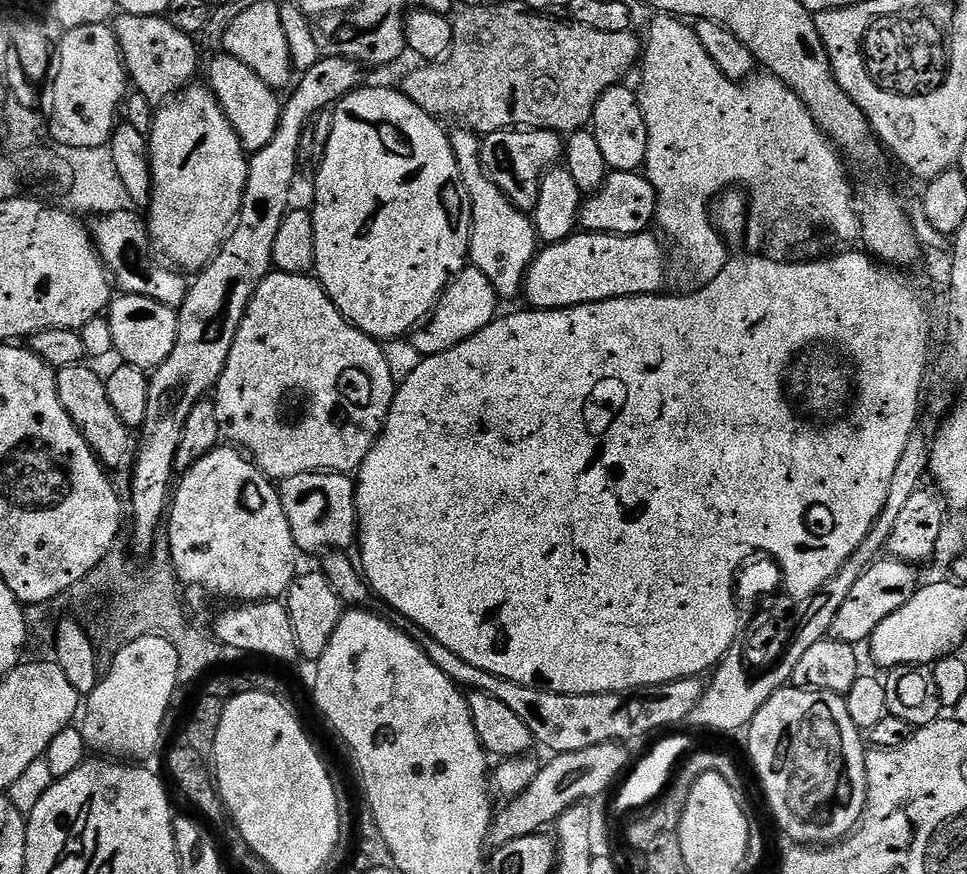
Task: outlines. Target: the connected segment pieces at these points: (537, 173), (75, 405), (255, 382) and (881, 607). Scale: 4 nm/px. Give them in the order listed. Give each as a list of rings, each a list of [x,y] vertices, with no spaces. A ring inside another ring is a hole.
[[[529,128],[527,130],[509,130],[492,132],[483,137],[480,145],[480,157],[484,173],[510,198],[510,202],[519,212],[535,213],[538,206],[540,183],[544,173],[557,167],[564,155],[564,140],[561,133],[551,132],[548,128]]]
[[[70,366],[56,372],[58,398],[74,426],[84,435],[84,440],[92,451],[100,457],[100,463],[113,473],[123,468],[131,469],[136,463],[137,437],[131,429],[124,427],[110,406],[107,383],[95,372],[92,366]]]
[[[275,270],[269,272],[268,277],[258,286],[256,297],[248,303],[248,313],[244,315],[244,321],[240,324],[240,335],[234,338],[230,358],[214,389],[214,397],[216,396],[214,411],[216,420],[220,423],[221,437],[229,445],[247,453],[252,463],[273,482],[283,482],[286,478],[307,472],[355,473],[370,454],[372,447],[376,445],[376,439],[379,438],[380,431],[384,429],[384,423],[388,420],[392,400],[396,397],[398,384],[397,381],[392,381],[392,368],[380,348],[383,347],[372,337],[367,336],[365,332],[359,332],[354,325],[349,324],[344,315],[336,309],[332,299],[324,293],[319,280],[311,275],[294,276]]]
[[[895,558],[884,559],[877,559],[875,564],[865,570],[862,578],[858,578],[858,582],[854,582],[854,590],[846,598],[846,602],[842,602],[842,606],[834,618],[830,633],[831,639],[841,640],[853,646],[860,646],[860,643],[863,645],[884,618],[894,614],[916,593],[918,589],[917,569],[913,565],[903,564],[901,560]]]

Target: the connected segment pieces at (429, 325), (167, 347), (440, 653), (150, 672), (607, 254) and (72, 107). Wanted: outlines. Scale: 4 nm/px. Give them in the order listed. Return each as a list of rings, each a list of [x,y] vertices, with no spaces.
[[[465,267],[440,296],[436,311],[427,323],[411,337],[412,344],[420,351],[421,357],[442,354],[478,334],[487,324],[497,319],[496,304],[498,305],[498,297],[494,286],[490,286],[490,280],[477,268]]]
[[[120,294],[113,299],[107,313],[108,329],[116,347],[115,355],[121,356],[125,365],[141,370],[154,370],[170,358],[176,345],[178,316],[173,309],[145,296]]]
[[[417,631],[414,639],[422,654],[426,654],[426,658],[430,658],[430,662],[434,662],[434,666],[438,666],[438,670],[442,670],[442,674],[446,674],[446,678],[453,680],[461,689],[490,694],[490,698],[498,698],[498,702],[514,710],[514,714],[526,722],[533,741],[537,745],[545,744],[552,754],[587,750],[592,746],[602,746],[603,743],[640,740],[659,728],[687,721],[706,687],[703,679],[689,678],[655,684],[649,688],[636,688],[632,692],[554,694],[545,688],[522,686],[506,678],[491,676],[486,670],[478,670],[478,666],[470,666],[470,662],[458,658],[454,650],[442,646],[442,642],[425,632]]]
[[[139,636],[135,642],[122,646],[110,672],[101,677],[84,704],[86,716],[80,729],[89,749],[108,758],[130,762],[150,757],[160,744],[164,720],[179,687],[178,672],[177,649],[164,638]]]
[[[606,232],[574,234],[563,244],[555,244],[543,249],[528,269],[528,279],[524,282],[523,295],[533,309],[551,310],[573,308],[583,304],[597,304],[614,298],[627,296],[650,296],[661,291],[664,284],[665,245],[652,237],[652,234],[639,236],[609,236]]]
[[[107,23],[91,24],[67,29],[63,35],[58,40],[60,65],[55,65],[56,81],[52,84],[51,143],[64,150],[102,147],[111,141],[112,129],[118,123],[116,111],[121,111],[130,92],[116,29]]]

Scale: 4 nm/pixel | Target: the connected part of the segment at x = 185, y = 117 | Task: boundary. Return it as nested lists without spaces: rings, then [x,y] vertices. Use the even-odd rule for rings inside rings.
[[[196,87],[183,89],[155,113],[148,141],[148,158],[152,162],[152,213],[147,213],[146,223],[155,251],[159,255],[161,252],[169,265],[184,274],[196,274],[207,268],[232,235],[236,220],[240,217],[240,207],[244,205],[248,177],[249,157],[234,126],[230,126],[211,88]]]

